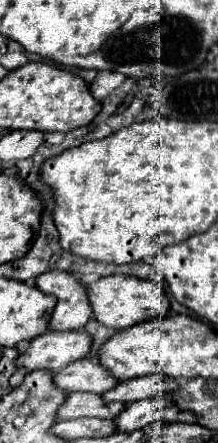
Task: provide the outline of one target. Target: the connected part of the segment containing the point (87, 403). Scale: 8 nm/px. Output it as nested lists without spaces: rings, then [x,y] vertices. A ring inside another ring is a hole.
[[[68,393],[66,403],[58,409],[58,419],[78,419],[78,417],[100,417],[100,419],[114,419],[118,417],[120,409],[124,409],[126,405],[122,403],[106,403],[102,401],[102,395],[98,393]]]

